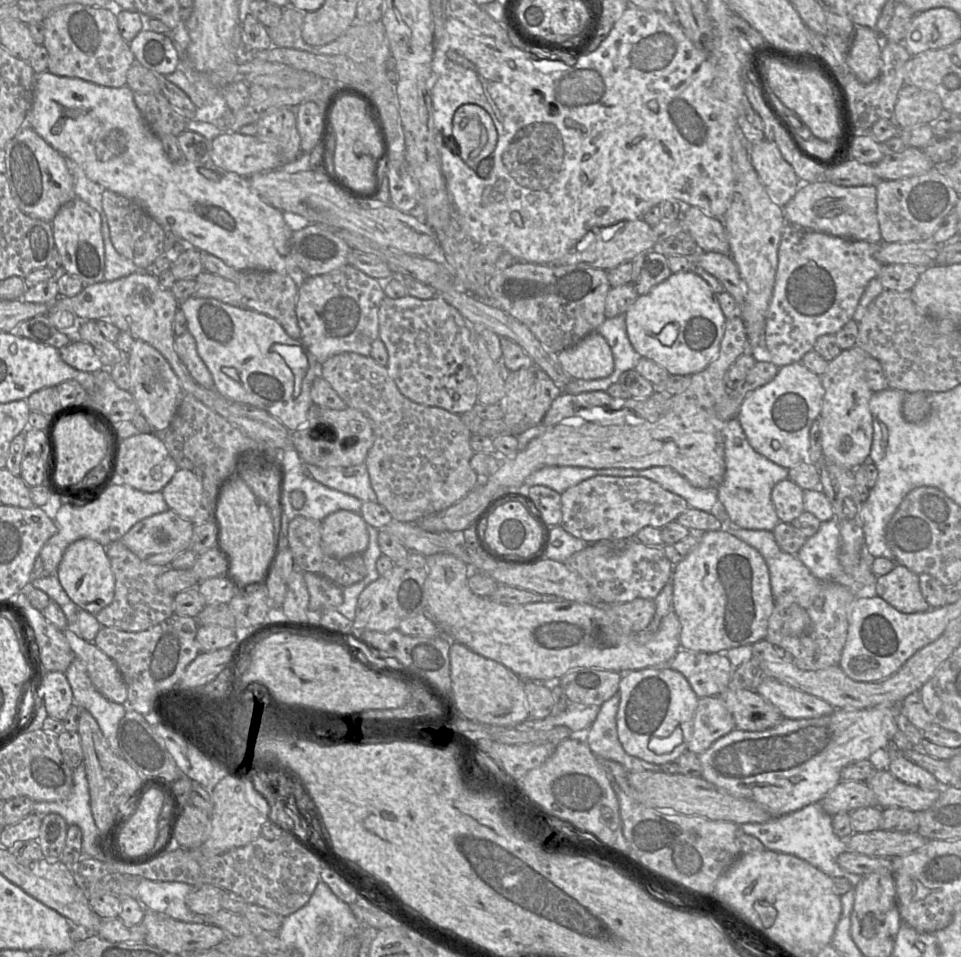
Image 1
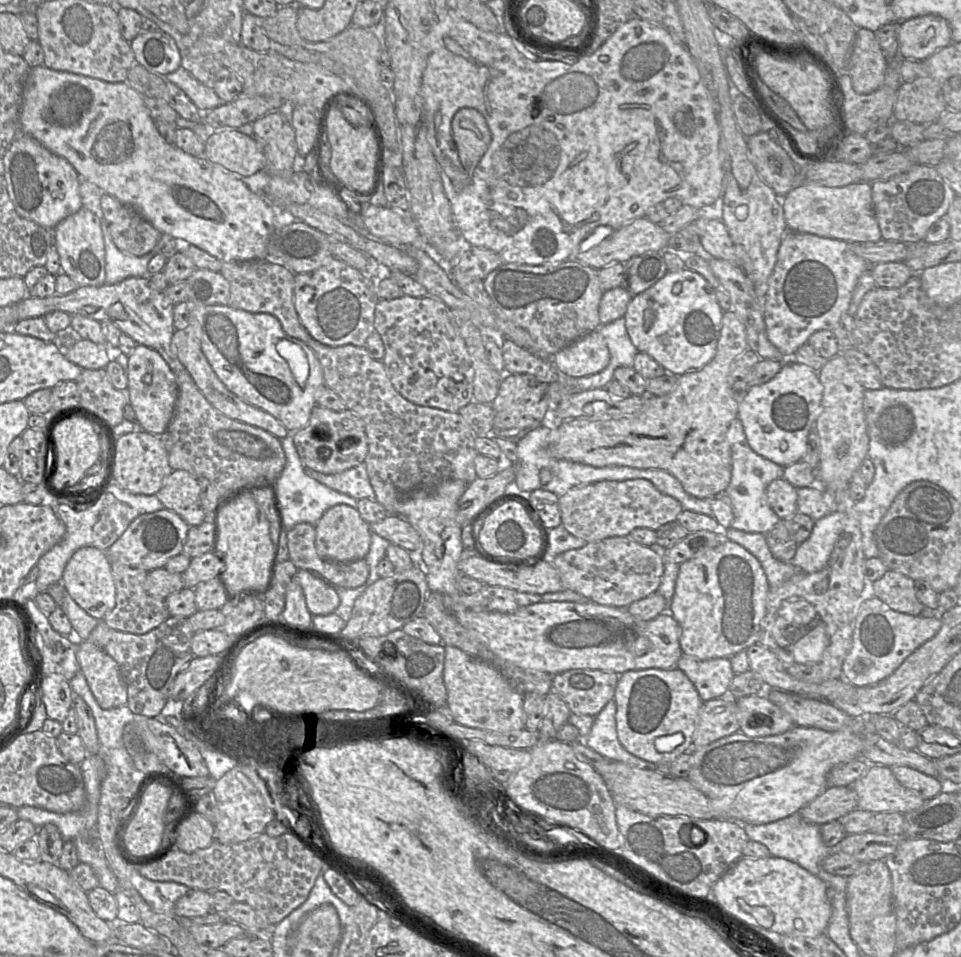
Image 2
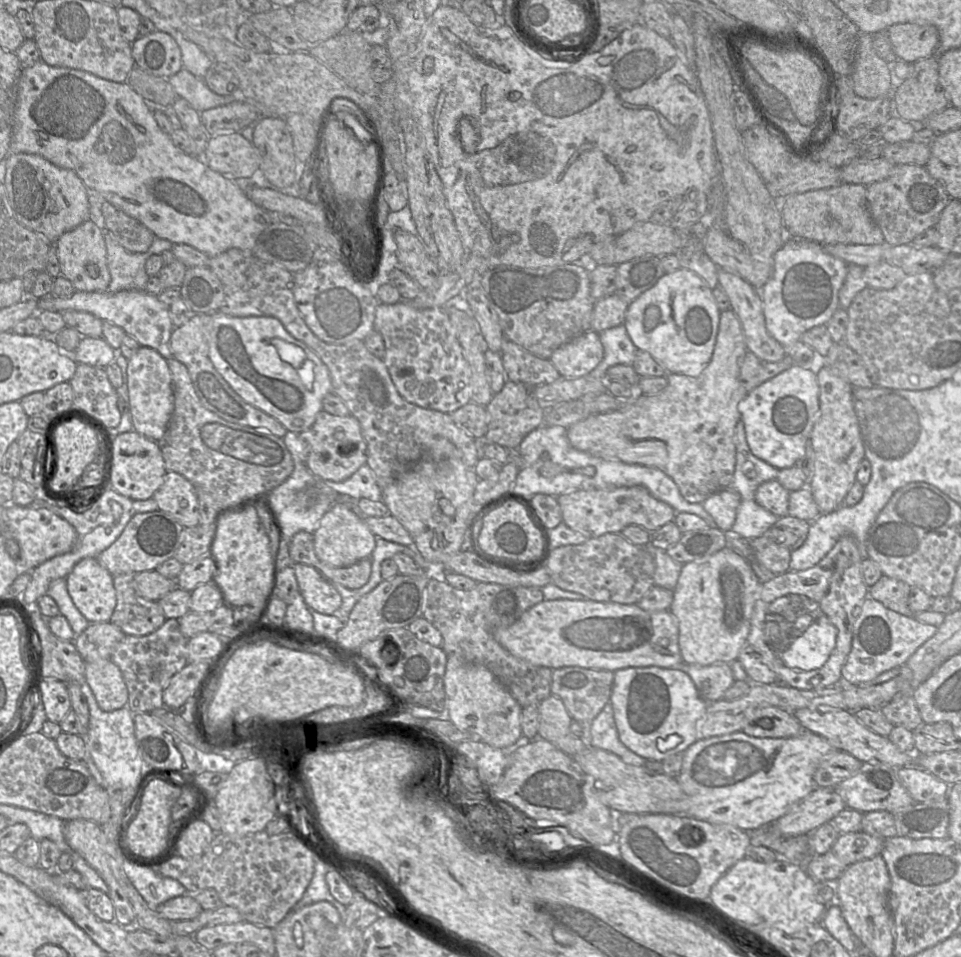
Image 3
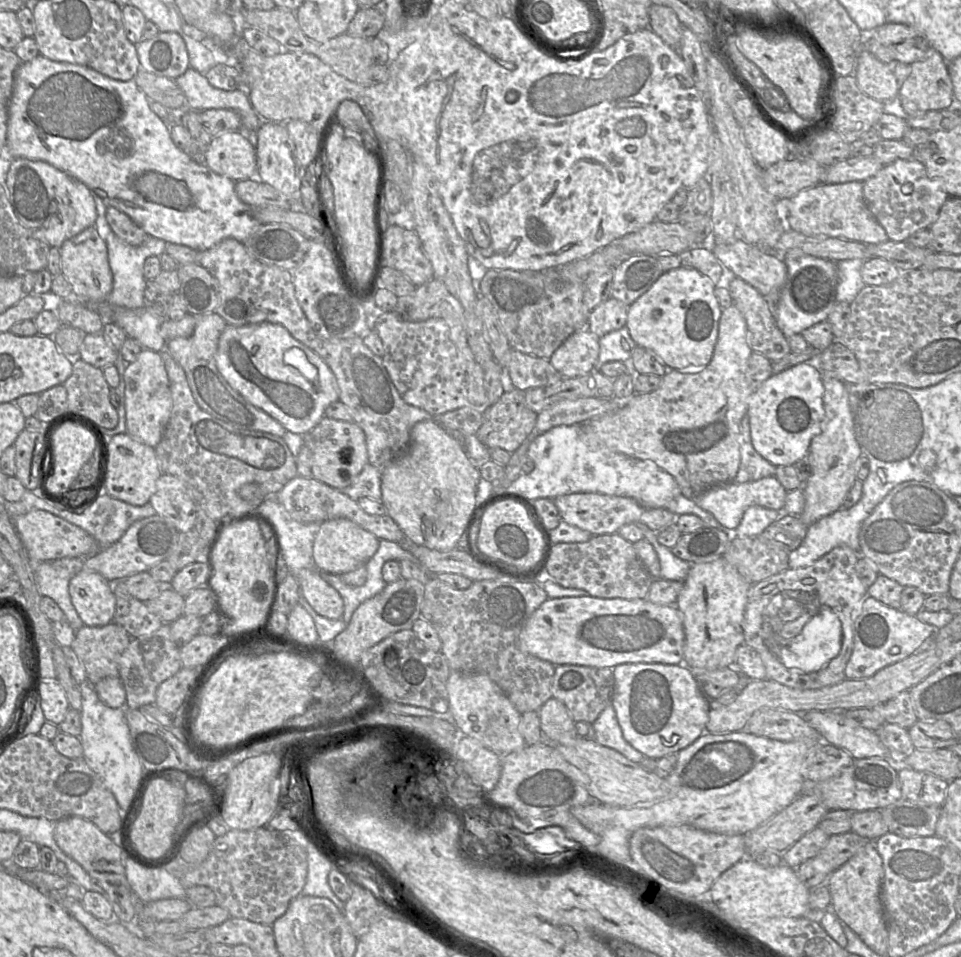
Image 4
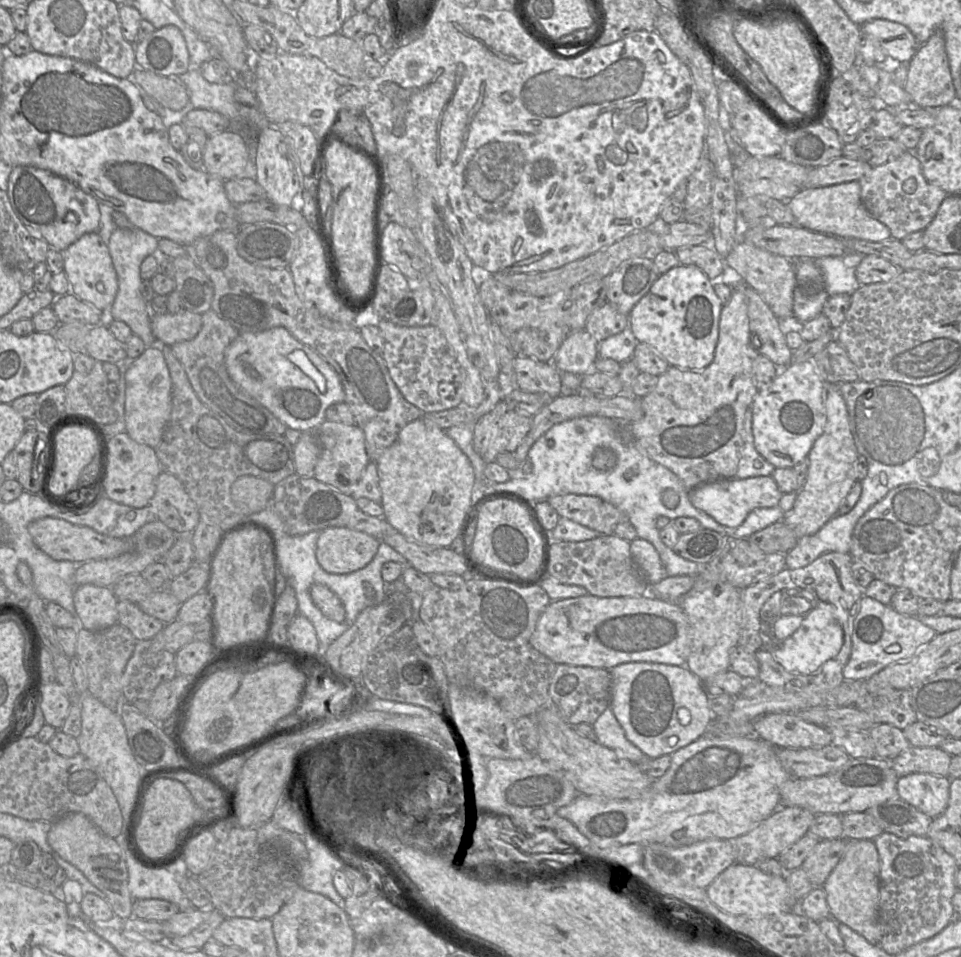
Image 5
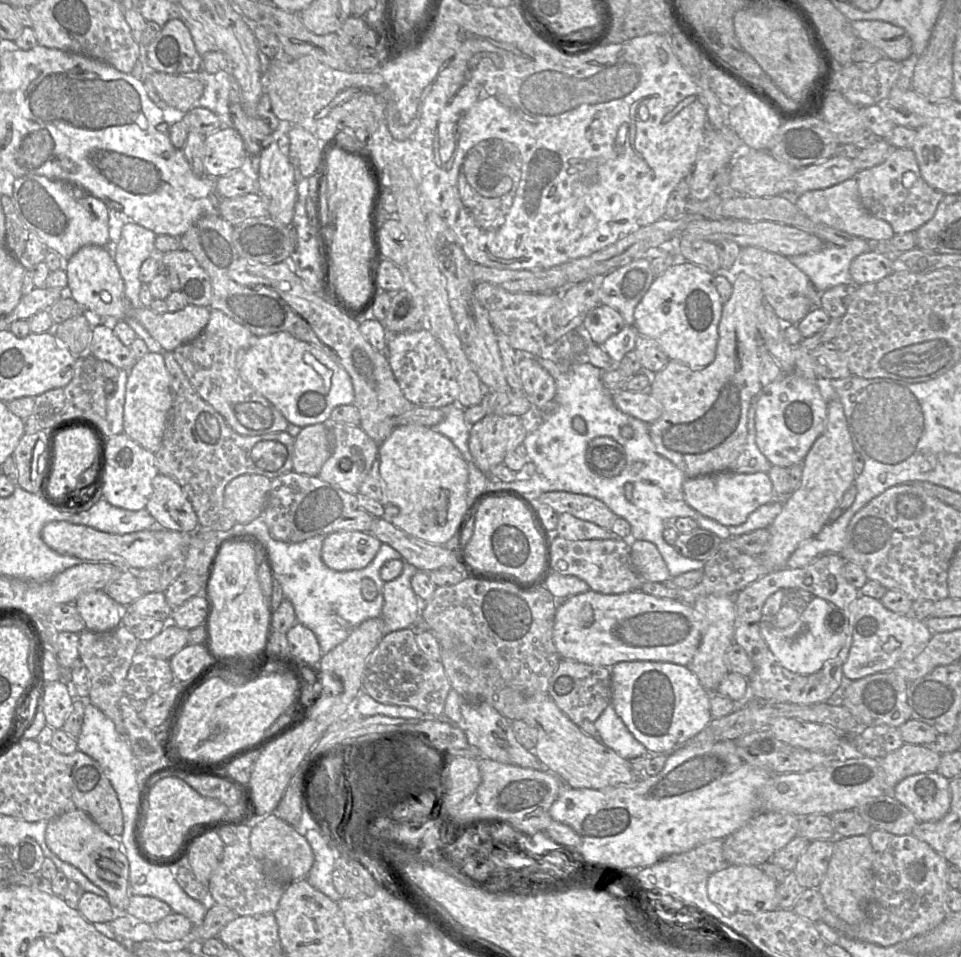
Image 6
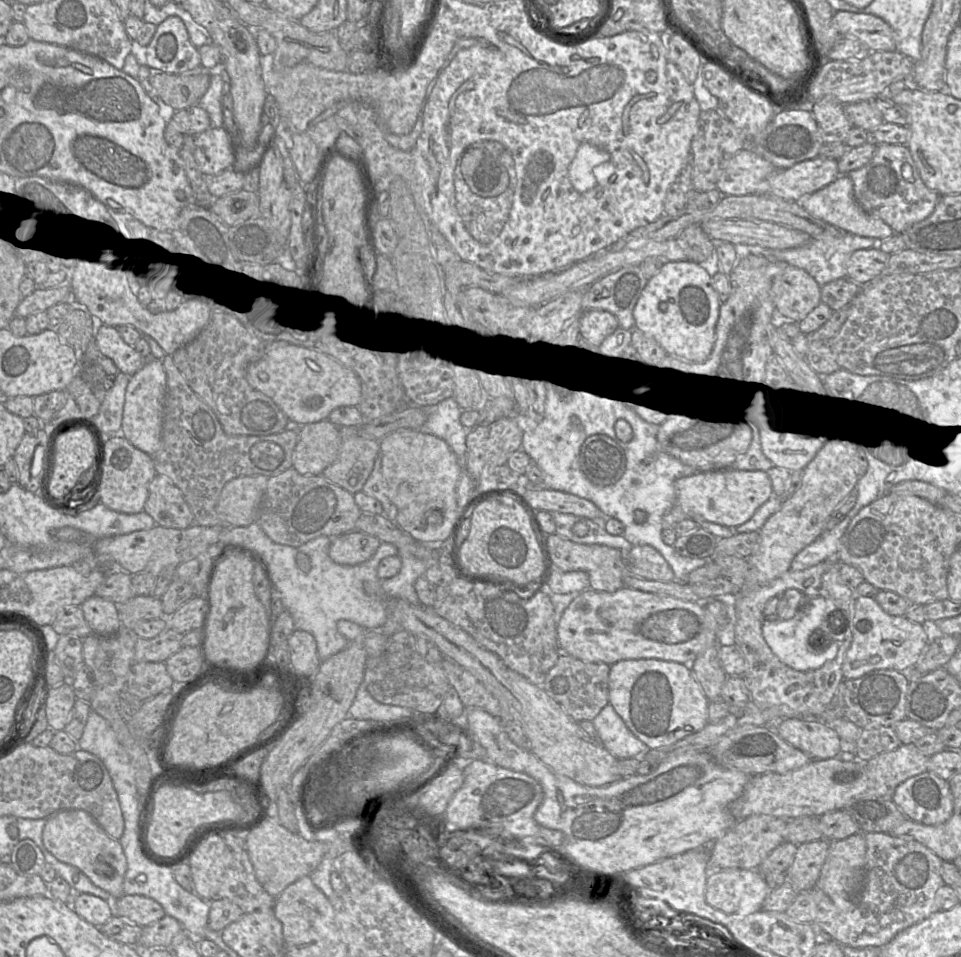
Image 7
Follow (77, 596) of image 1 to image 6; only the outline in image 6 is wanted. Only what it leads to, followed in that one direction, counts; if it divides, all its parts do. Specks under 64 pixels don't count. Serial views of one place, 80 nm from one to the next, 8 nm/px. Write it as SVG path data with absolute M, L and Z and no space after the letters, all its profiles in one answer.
M104 590L84 593L73 604L85 623L85 630L105 632L122 623L123 608Z

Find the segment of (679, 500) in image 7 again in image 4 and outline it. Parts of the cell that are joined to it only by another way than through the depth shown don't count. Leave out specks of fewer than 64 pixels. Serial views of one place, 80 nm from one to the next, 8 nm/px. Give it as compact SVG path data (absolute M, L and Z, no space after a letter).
M768 476L756 481L745 483L730 482L709 488L703 492L696 502L700 508L711 513L718 523L729 531L734 531L739 525L745 510L752 505L783 511L787 491L775 476Z

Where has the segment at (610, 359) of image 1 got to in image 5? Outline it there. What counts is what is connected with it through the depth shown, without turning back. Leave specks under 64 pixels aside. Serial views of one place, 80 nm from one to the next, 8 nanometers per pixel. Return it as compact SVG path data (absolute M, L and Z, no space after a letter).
M585 329L571 332L556 351L552 363L561 373L584 375L598 358L598 344Z

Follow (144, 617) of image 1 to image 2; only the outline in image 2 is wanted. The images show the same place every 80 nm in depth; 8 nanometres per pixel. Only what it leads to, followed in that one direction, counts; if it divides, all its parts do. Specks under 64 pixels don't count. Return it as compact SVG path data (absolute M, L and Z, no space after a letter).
M111 562L111 570L116 587L116 603L103 619L110 628L131 634L145 634L170 616L165 599L156 599L144 590L144 581L149 571L118 562Z

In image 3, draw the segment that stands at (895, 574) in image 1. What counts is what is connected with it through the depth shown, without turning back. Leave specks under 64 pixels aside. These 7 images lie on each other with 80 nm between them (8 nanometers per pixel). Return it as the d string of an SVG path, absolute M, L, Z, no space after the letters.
M883 574L873 586L869 587L868 597L899 614L914 617L915 613L908 604L910 590L911 587L907 583Z

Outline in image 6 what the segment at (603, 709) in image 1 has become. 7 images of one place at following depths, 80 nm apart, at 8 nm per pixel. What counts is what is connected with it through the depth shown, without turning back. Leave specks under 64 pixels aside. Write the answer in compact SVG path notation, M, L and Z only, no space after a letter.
M611 703L593 723L603 744L623 759L631 760L649 752L630 733Z

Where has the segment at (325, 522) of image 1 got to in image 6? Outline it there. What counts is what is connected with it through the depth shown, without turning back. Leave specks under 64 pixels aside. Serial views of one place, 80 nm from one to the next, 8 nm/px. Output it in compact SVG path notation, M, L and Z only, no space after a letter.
M332 532L324 538L321 559L328 568L335 571L362 569L373 560L381 543L369 532Z

